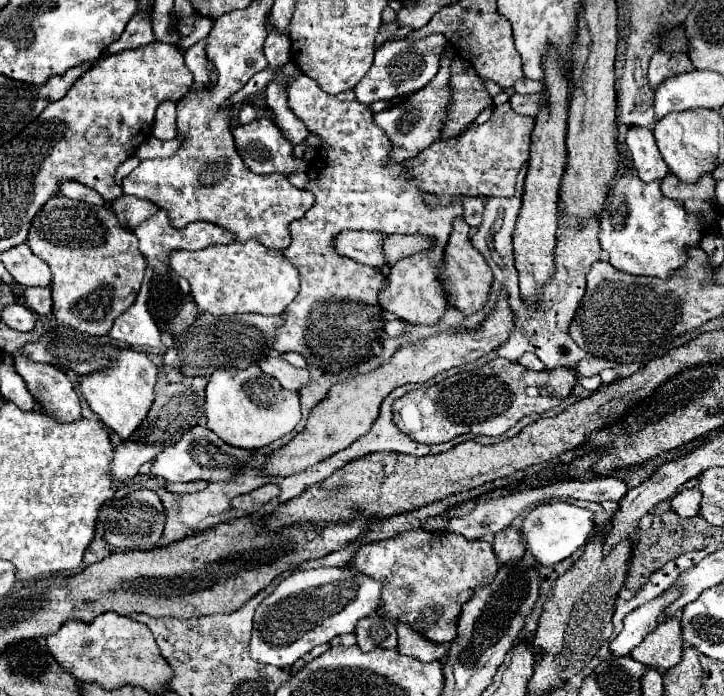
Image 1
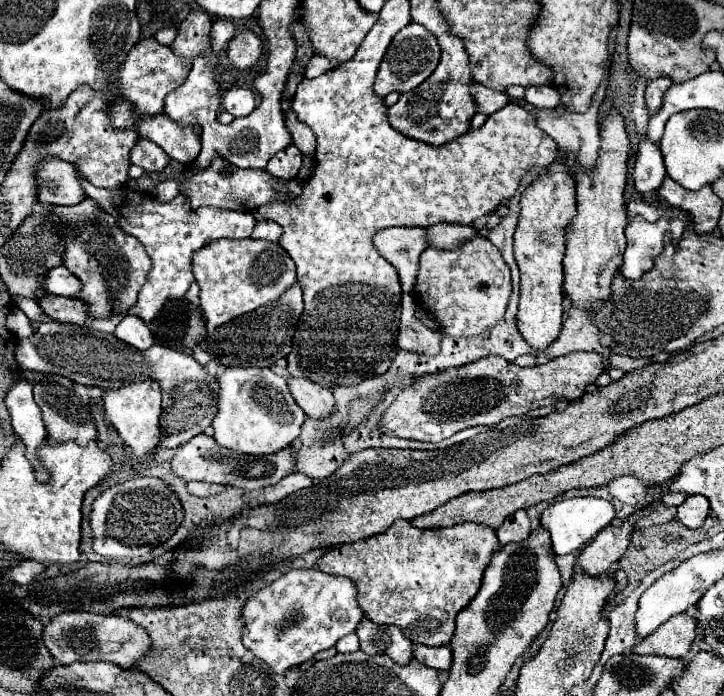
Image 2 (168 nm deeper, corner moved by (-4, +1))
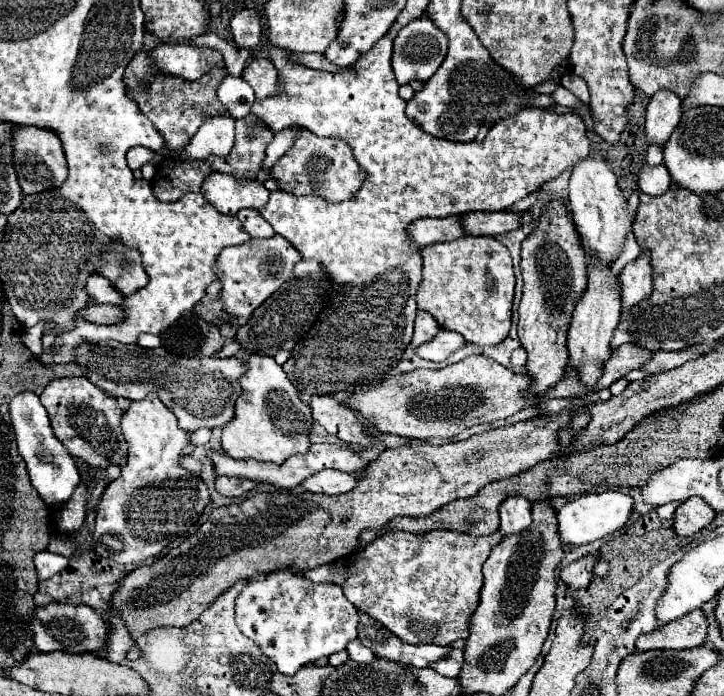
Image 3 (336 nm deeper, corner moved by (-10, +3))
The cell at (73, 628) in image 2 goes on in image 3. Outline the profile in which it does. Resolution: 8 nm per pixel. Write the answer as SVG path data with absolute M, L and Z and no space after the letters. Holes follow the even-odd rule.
M48 603L36 607L30 615L32 641L38 651L66 651L66 653L92 653L106 647L106 637L110 629L106 621L88 605L70 605L70 603Z

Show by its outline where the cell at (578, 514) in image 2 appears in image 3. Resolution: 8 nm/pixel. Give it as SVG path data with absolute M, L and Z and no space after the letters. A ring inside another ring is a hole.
M604 491L604 493L584 493L572 501L568 501L558 511L558 531L562 543L568 545L582 545L582 543L594 543L620 527L624 527L630 519L634 499L630 495L624 495L620 491Z

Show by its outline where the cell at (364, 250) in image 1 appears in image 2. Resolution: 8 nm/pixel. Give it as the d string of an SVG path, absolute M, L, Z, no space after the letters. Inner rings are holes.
M422 227L380 229L378 233L374 233L372 243L378 249L378 253L396 267L402 291L412 293L418 275L418 257L426 249L424 229Z

